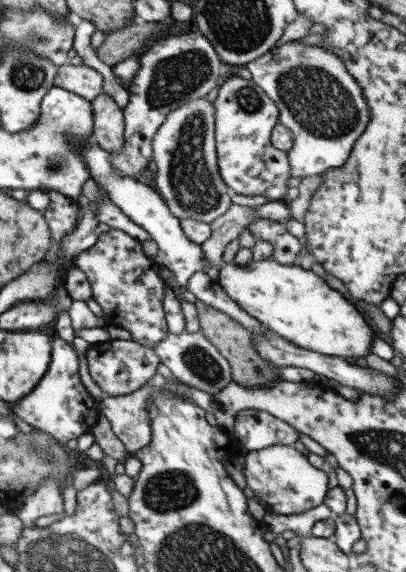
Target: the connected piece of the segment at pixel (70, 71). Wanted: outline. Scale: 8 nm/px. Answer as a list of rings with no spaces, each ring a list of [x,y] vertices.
[[[66,64],[57,66],[53,79],[54,87],[61,87],[70,93],[83,97],[86,101],[92,101],[102,92],[103,77],[95,69],[84,64]]]

